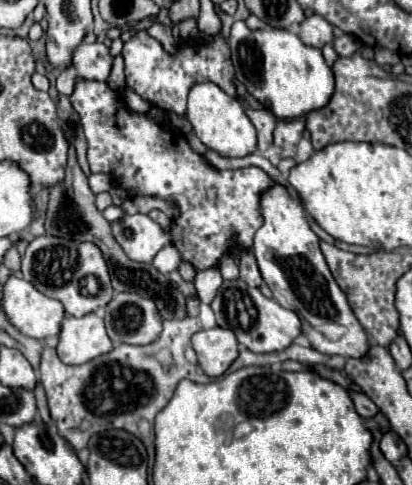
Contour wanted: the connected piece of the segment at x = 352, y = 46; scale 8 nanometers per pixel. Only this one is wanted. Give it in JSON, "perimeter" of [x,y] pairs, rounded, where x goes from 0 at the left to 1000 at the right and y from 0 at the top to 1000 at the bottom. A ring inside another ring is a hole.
{"perimeter":[[[828,72],[828,76],[818,76],[818,80],[808,85],[808,97],[813,97],[813,105],[818,105],[828,118],[871,105],[871,93],[876,93],[876,89],[871,89],[857,72]]]}

